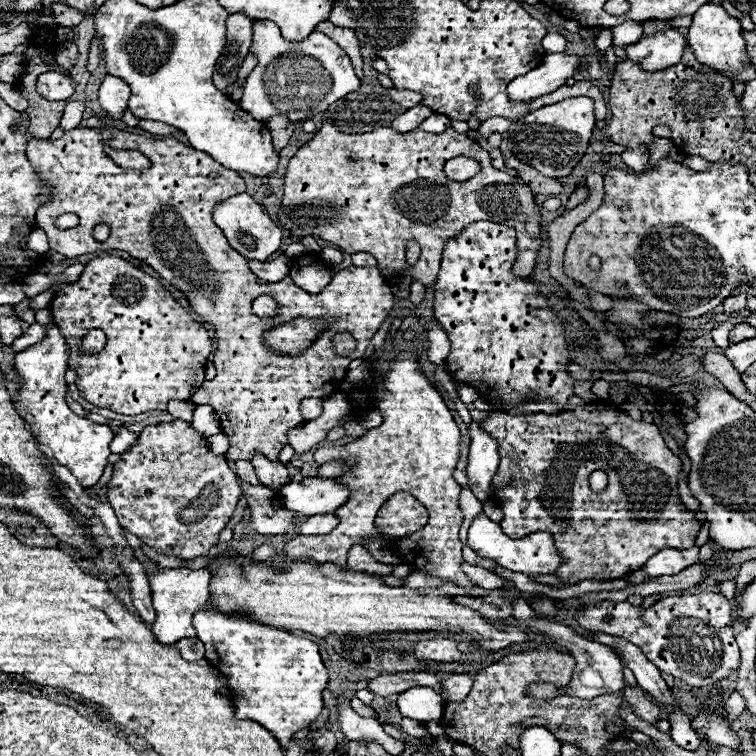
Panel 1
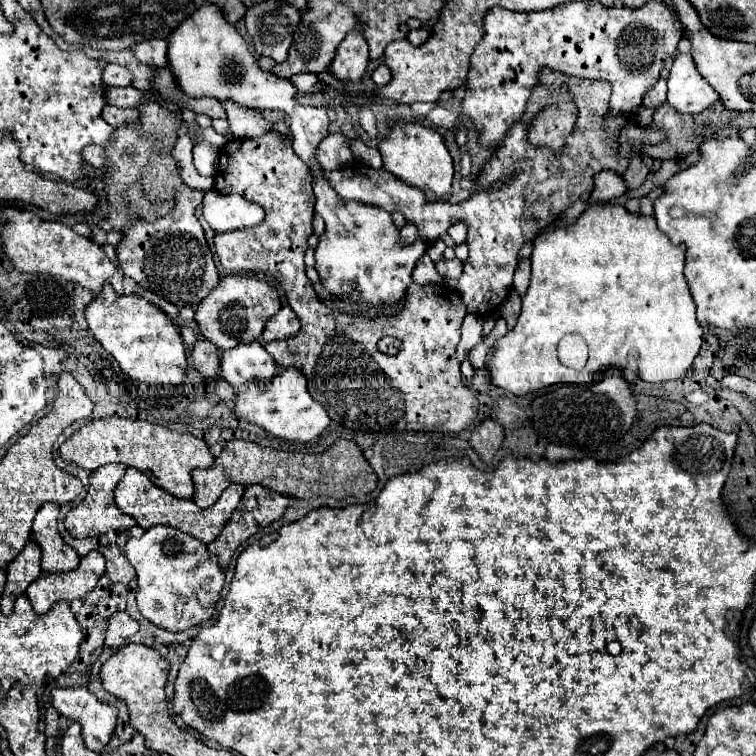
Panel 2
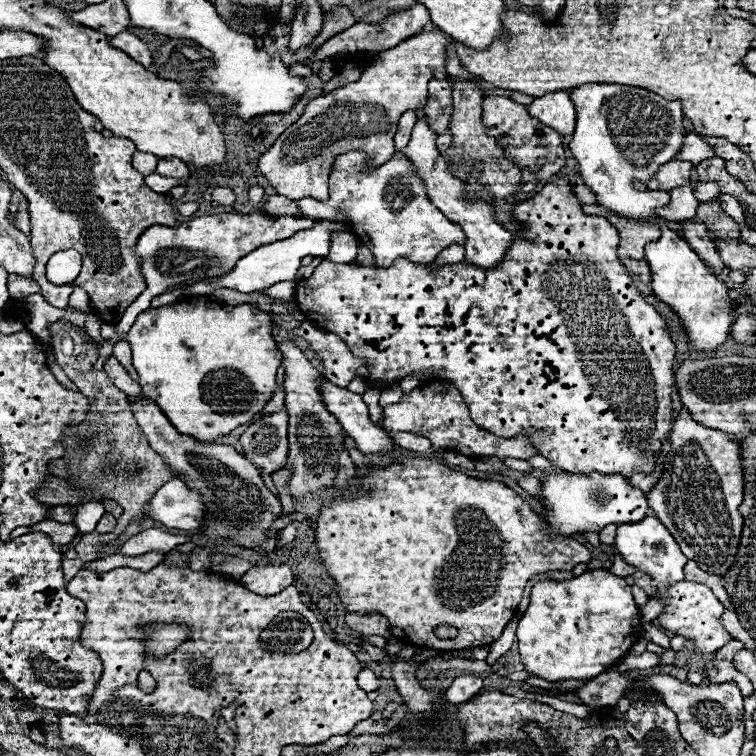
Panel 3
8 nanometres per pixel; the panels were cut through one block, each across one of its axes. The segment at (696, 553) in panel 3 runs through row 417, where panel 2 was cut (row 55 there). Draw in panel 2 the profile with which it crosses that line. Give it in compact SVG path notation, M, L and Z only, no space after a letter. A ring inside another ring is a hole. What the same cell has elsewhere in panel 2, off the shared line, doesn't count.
M678 54L668 76L668 104L680 114L698 114L718 98L718 92L698 74L692 56Z

